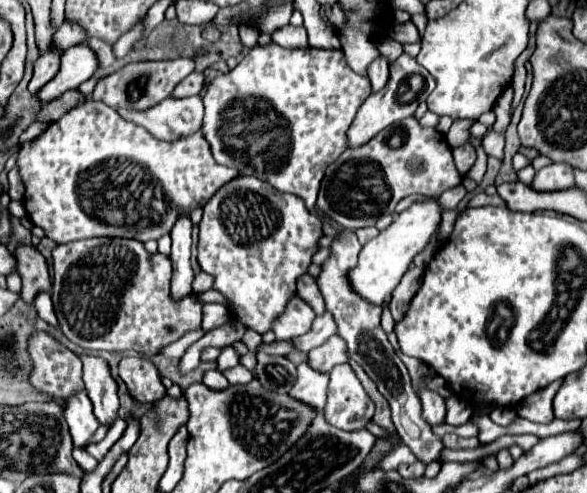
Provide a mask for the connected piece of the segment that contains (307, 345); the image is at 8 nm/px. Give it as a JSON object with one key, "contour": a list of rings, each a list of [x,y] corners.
{"contour":[[[329,312],[315,318],[315,324],[311,326],[311,332],[307,336],[299,336],[299,340],[293,340],[299,352],[309,352],[311,348],[321,346],[325,340],[329,340],[333,334],[337,334],[337,324]]]}

